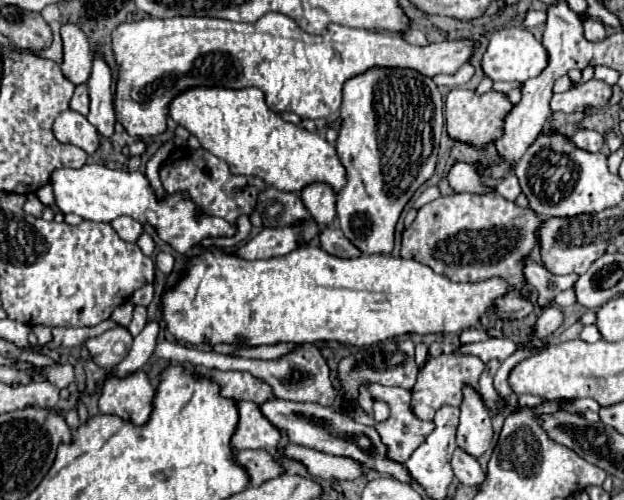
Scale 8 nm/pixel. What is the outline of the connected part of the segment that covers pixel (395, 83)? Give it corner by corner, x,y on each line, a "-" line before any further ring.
369,69
345,83
341,119
343,123
335,145
347,169
347,185
337,193
337,219
341,231
361,253
389,255
395,245
395,225
403,207
435,171
445,123
443,97
429,77
411,69

